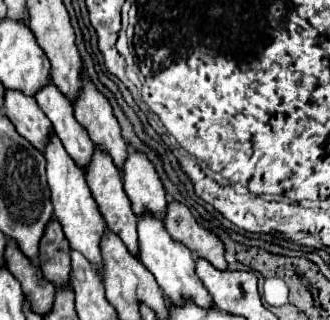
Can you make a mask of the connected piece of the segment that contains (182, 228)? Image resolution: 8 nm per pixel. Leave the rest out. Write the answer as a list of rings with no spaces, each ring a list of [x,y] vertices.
[[[175,200],[167,202],[167,212],[165,212],[163,220],[165,220],[167,232],[175,240],[183,242],[197,256],[209,260],[215,268],[219,268],[219,270],[227,268],[225,256],[223,256],[225,254],[223,242],[211,230],[199,226],[185,204],[179,204]]]

